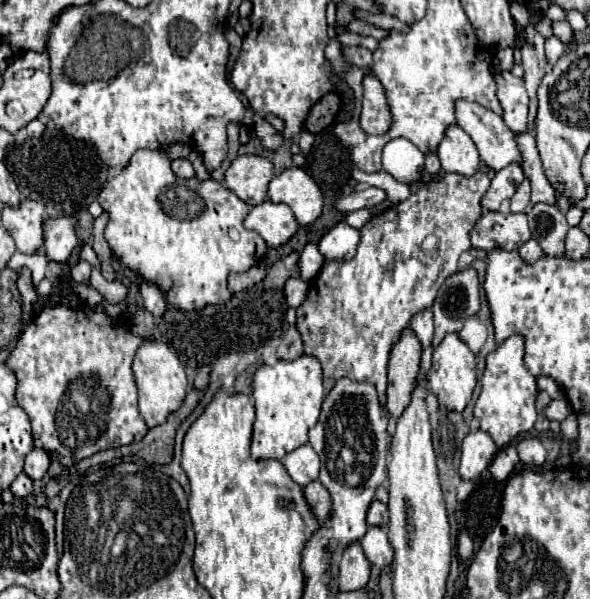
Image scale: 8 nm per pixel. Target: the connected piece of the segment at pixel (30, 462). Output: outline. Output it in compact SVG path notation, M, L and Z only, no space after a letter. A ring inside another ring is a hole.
M32 450L26 458L24 458L24 474L30 476L30 480L42 480L42 476L46 474L50 466L50 458L48 454L44 454L44 450Z

